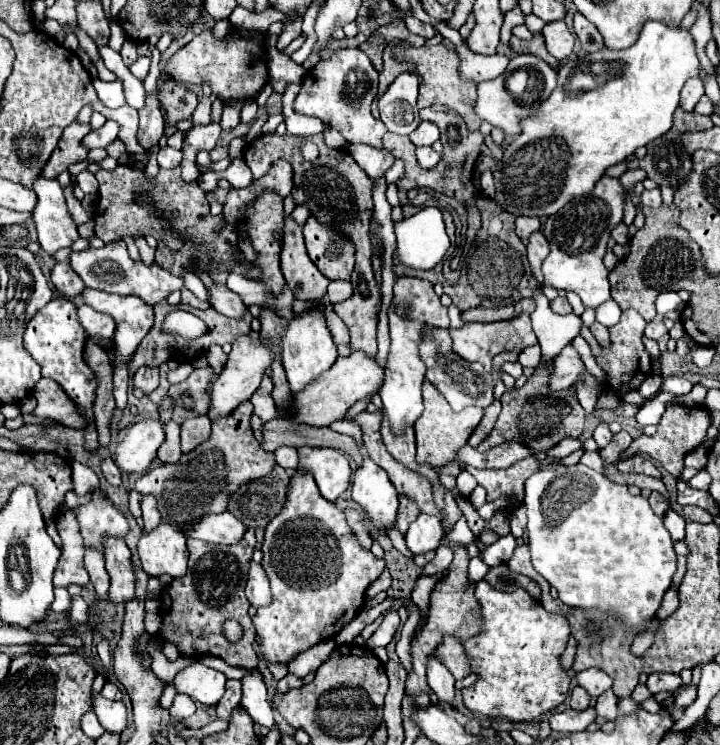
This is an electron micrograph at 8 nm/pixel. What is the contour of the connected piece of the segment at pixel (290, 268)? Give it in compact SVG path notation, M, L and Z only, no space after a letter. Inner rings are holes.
M292 215L286 217L286 225L284 225L280 265L284 279L296 299L314 301L326 295L326 287L330 281L318 271L318 267L308 257L302 237L302 225L298 225L292 219Z

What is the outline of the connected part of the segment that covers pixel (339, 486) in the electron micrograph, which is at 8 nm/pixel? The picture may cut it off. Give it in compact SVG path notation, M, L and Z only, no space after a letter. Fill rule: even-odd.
M300 447L298 459L298 469L302 473L312 473L324 499L334 501L348 489L352 469L342 451L328 447Z

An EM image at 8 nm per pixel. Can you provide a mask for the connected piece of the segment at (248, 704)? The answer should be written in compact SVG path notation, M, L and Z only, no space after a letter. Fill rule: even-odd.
M246 675L242 679L244 683L244 697L242 697L242 707L244 711L252 717L254 723L264 725L268 729L274 727L274 717L272 717L272 705L266 697L266 687L260 675Z

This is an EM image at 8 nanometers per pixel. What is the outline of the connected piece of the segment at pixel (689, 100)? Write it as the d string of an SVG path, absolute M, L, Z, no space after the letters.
M690 77L690 81L684 85L682 89L682 97L680 97L680 105L684 111L692 111L694 105L700 101L700 97L704 95L704 85L702 85L702 77Z

